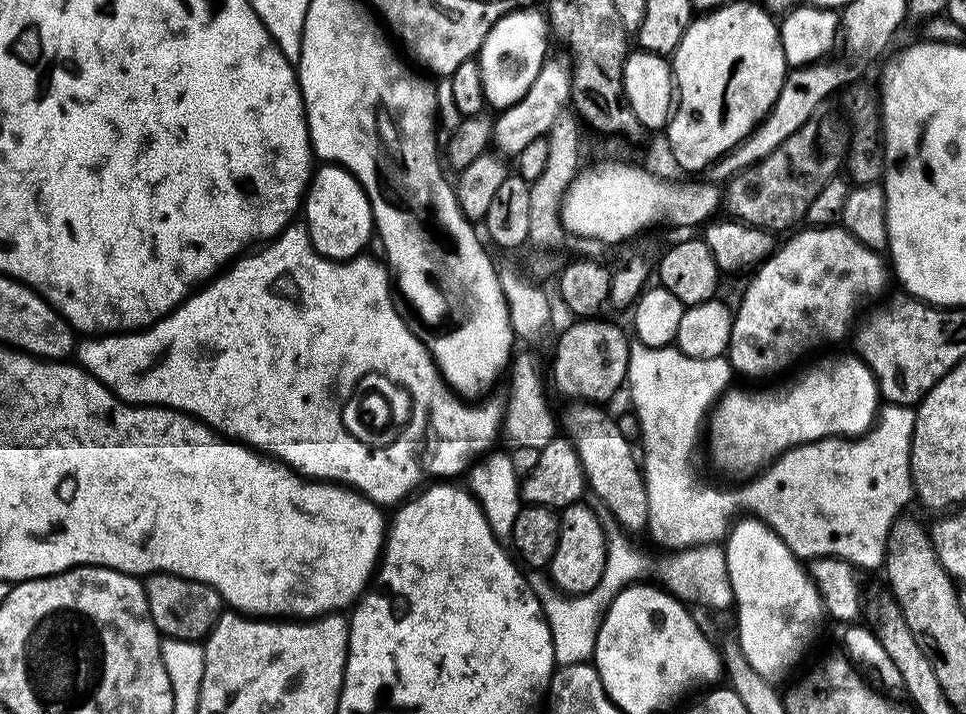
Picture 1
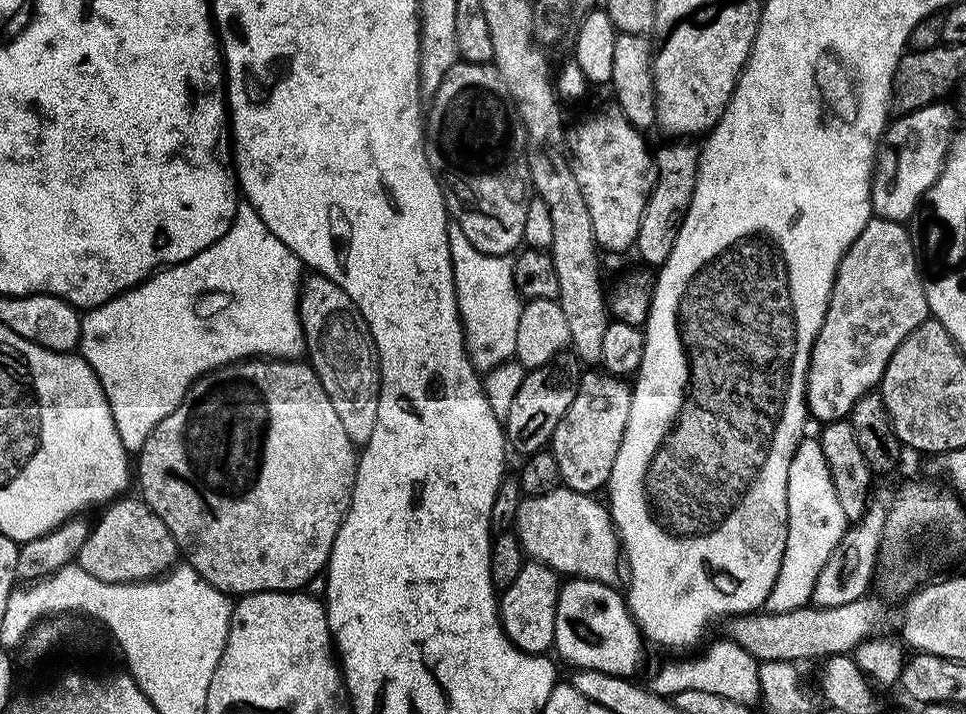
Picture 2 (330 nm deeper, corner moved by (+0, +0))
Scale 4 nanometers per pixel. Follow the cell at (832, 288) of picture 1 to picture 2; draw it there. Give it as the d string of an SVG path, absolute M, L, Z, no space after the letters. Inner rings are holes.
M873 218L849 246L848 253L840 259L828 299L826 318L812 347L812 361L806 382L808 411L813 417L848 418L855 404L879 385L894 350L898 350L904 339L918 326L922 326L924 320L929 319L918 248L904 228L907 227L899 220Z

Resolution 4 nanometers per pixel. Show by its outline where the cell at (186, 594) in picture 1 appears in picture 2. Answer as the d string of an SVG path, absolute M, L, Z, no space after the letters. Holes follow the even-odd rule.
M128 499L113 501L99 513L100 521L91 525L75 559L86 574L94 574L94 578L102 578L102 582L133 584L139 580L155 580L165 575L178 560L174 534L166 530L166 522L150 510L146 501Z

